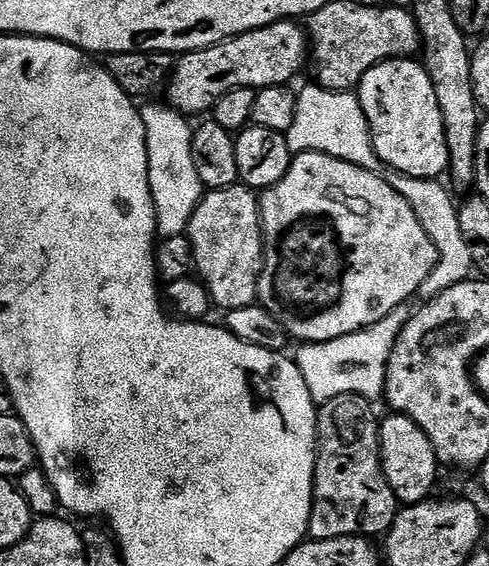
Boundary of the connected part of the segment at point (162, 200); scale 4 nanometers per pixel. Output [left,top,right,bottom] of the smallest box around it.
[141,104,204,238]

